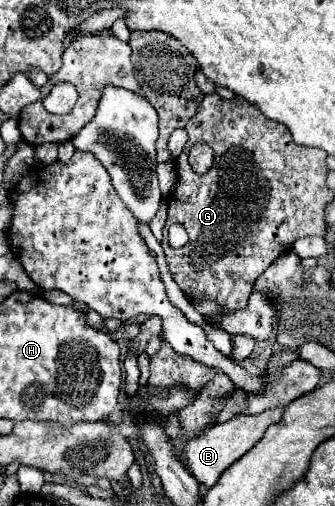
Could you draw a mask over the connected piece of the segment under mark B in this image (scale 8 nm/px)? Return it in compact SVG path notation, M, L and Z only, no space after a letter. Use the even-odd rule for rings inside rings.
M279 404L275 408L269 408L261 414L251 414L251 416L235 416L223 424L213 424L205 434L197 436L197 438L191 438L187 444L185 444L185 464L189 468L189 472L201 482L205 484L207 488L211 488L219 476L231 466L235 464L245 452L249 452L265 434L265 430L271 426L271 424L277 424L281 418L283 418L283 412L285 412L285 406Z

